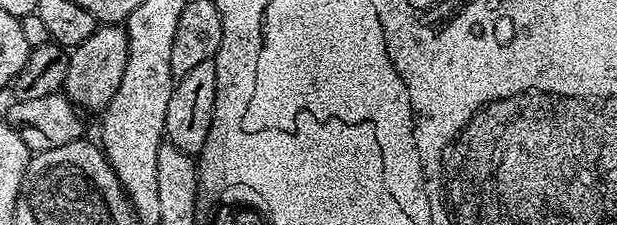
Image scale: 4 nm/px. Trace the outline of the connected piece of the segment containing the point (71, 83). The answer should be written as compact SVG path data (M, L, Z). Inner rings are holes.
M105 24L97 27L96 32L90 34L90 38L86 38L86 42L82 42L82 46L71 49L68 57L68 69L66 70L66 82L62 89L64 95L67 96L77 108L83 110L85 113L103 113L104 107L110 102L110 98L114 98L115 92L118 91L118 85L122 82L122 74L126 74L127 57L127 31L125 31L123 27L114 24Z

